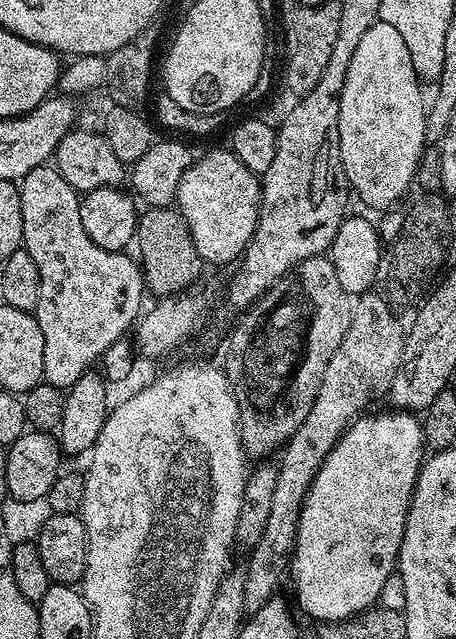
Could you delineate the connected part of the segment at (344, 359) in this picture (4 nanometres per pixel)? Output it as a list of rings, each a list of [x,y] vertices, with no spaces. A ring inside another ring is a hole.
[[[368,291],[354,298],[349,319],[349,331],[345,331],[345,339],[341,339],[341,347],[333,351],[333,359],[329,359],[329,367],[325,367],[325,379],[321,379],[321,387],[317,391],[317,399],[313,399],[313,407],[309,407],[309,415],[305,415],[305,423],[297,427],[297,431],[287,444],[282,446],[283,458],[277,461],[277,484],[273,490],[273,504],[269,510],[269,519],[265,522],[265,535],[250,550],[251,558],[245,561],[247,574],[245,575],[244,607],[248,614],[255,613],[270,597],[276,596],[279,584],[284,584],[289,573],[291,553],[295,549],[297,539],[297,523],[301,515],[301,507],[321,463],[333,451],[333,447],[341,439],[341,435],[354,421],[371,405],[374,397],[386,398],[391,391],[391,384],[395,372],[399,370],[401,355],[403,354],[403,339],[405,325],[395,318],[388,298],[382,292]]]

